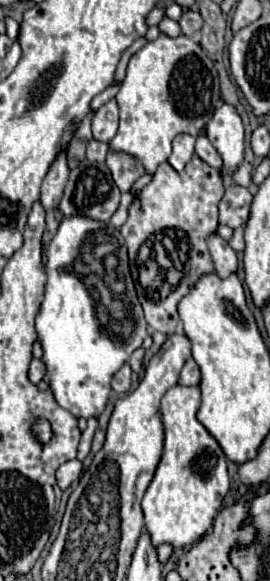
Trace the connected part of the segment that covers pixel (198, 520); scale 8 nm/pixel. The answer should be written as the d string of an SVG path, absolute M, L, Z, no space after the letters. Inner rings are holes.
M174 385L162 397L160 413L166 431L164 455L142 499L146 531L150 533L154 545L170 543L174 547L184 547L196 543L212 527L212 521L218 515L222 501L230 489L226 455L222 453L216 439L196 419L198 409L198 385Z

